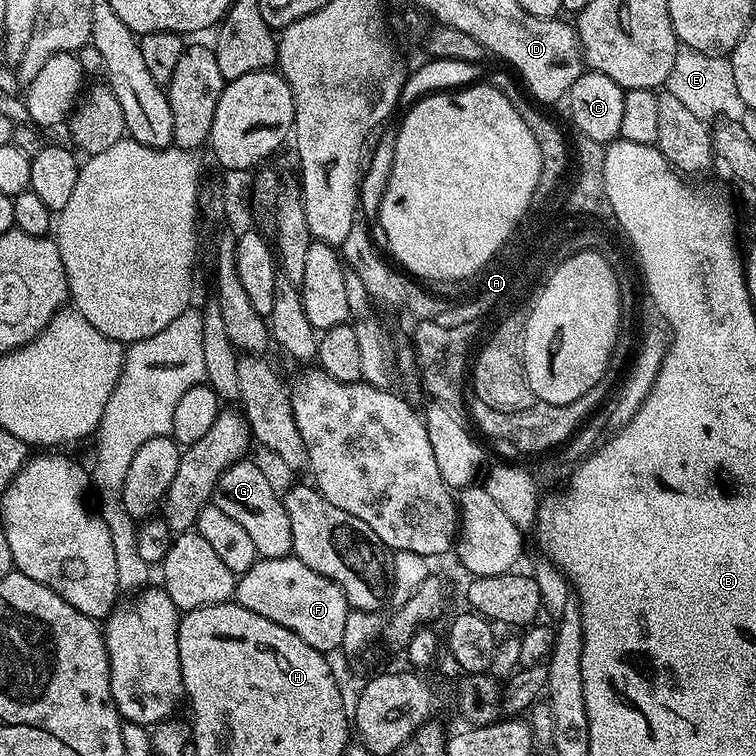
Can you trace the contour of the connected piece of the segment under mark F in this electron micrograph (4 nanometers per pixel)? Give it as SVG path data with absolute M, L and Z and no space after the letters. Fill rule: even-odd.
M291 554L269 560L257 559L250 570L239 573L234 600L246 606L246 610L254 610L254 614L278 622L278 626L286 626L286 630L298 634L302 642L325 654L340 648L350 611L339 586L318 574L318 570L310 570L306 562Z

